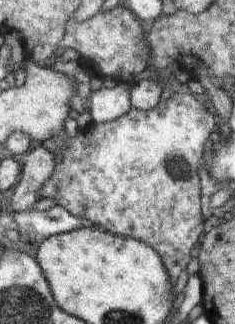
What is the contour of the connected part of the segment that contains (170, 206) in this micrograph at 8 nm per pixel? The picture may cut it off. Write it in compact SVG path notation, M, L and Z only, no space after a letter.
M176 91L175 94L164 104L158 104L155 108L148 111L137 110L136 108L131 108L126 114L112 120L108 123L92 123L88 128L84 130L80 129L79 134L75 138L71 138L68 144L68 148L64 150L58 150L53 153L55 156L55 170L47 184L42 186L40 189L40 195L42 197L50 197L56 201L56 205L63 207L70 215L73 215L76 219L86 219L88 222L92 222L95 227L105 225L110 233L118 234L119 236L131 237L136 241L142 242L147 246L150 246L153 250L158 252L158 255L163 260L166 271L170 276L171 282L175 286L178 275L182 270L186 269L192 258L192 248L196 246L196 243L201 241L202 236L206 232L203 217L201 213L200 197L201 197L201 184L199 170L202 164L204 148L210 140L210 135L212 130L217 128L217 118L216 116L209 114L205 111L204 106L201 102L198 102L196 98L190 93Z

